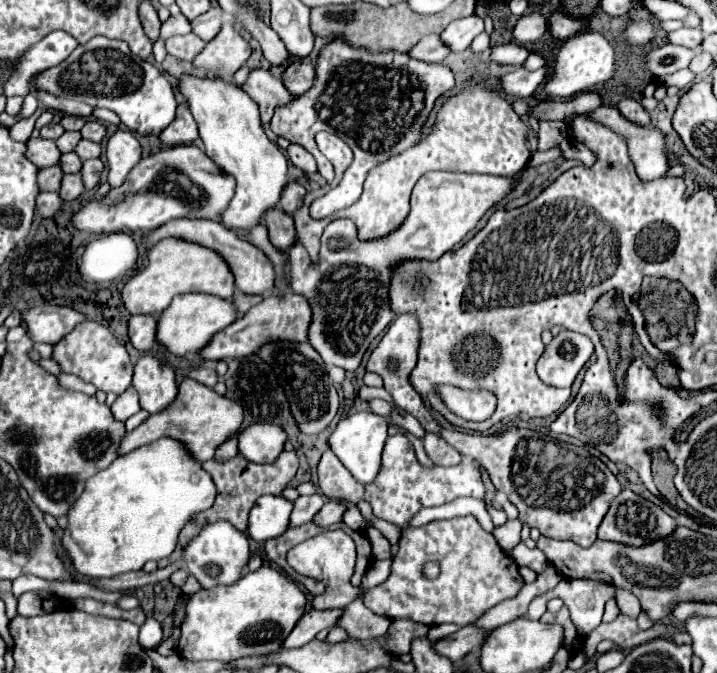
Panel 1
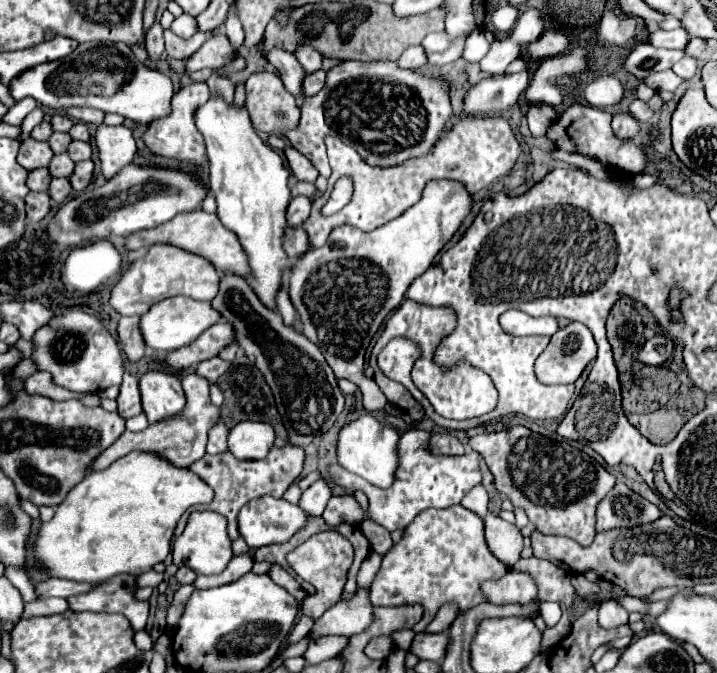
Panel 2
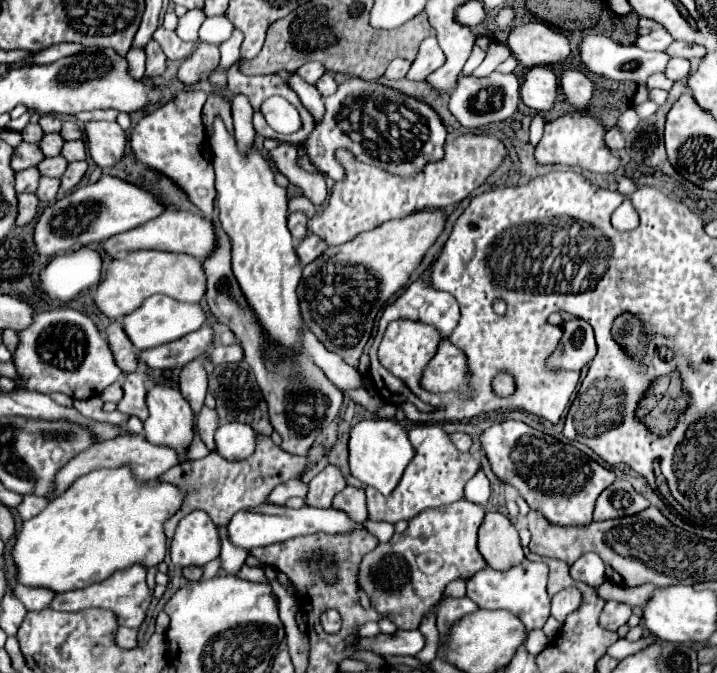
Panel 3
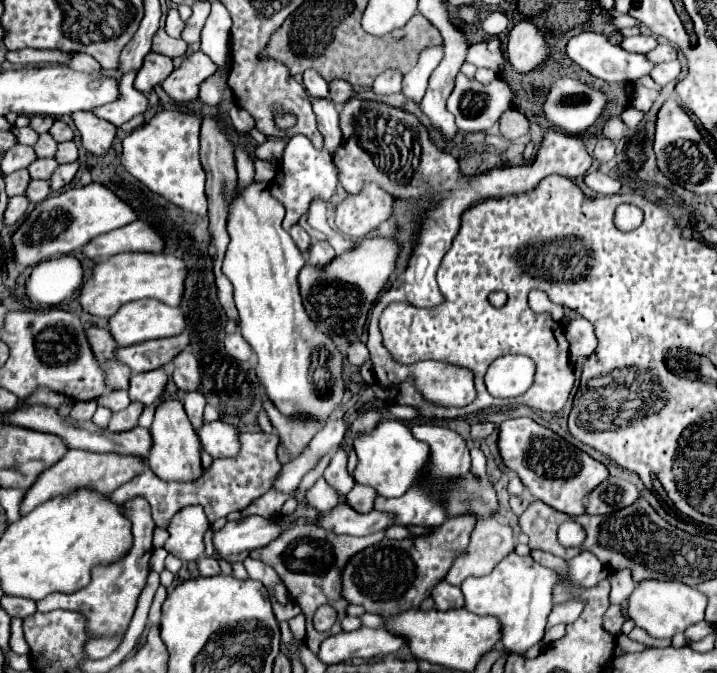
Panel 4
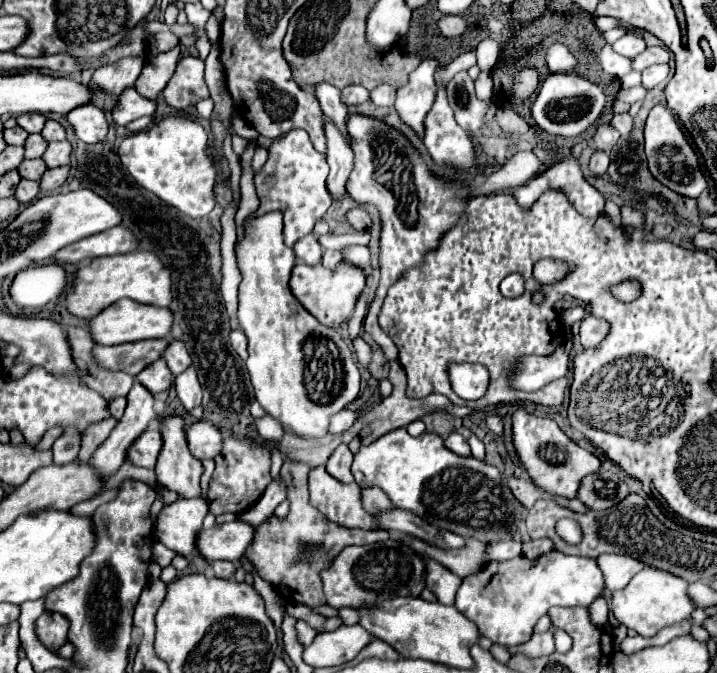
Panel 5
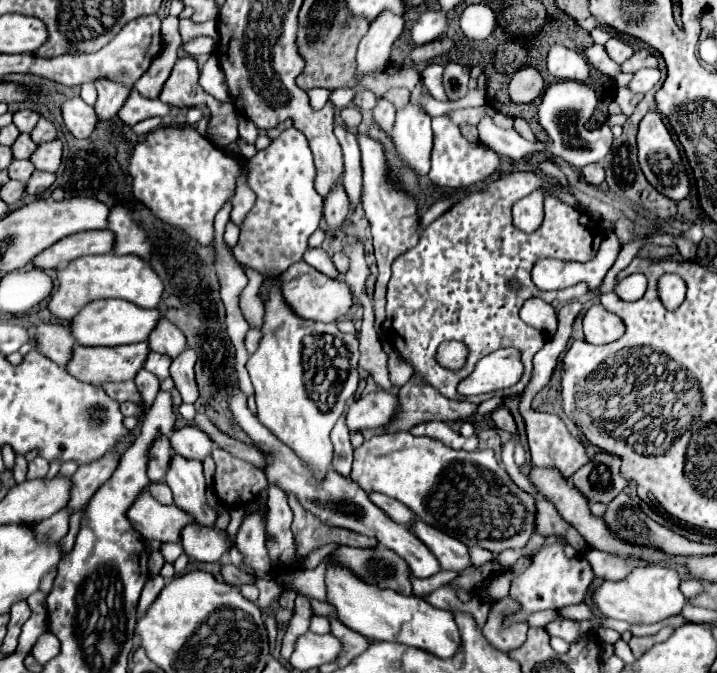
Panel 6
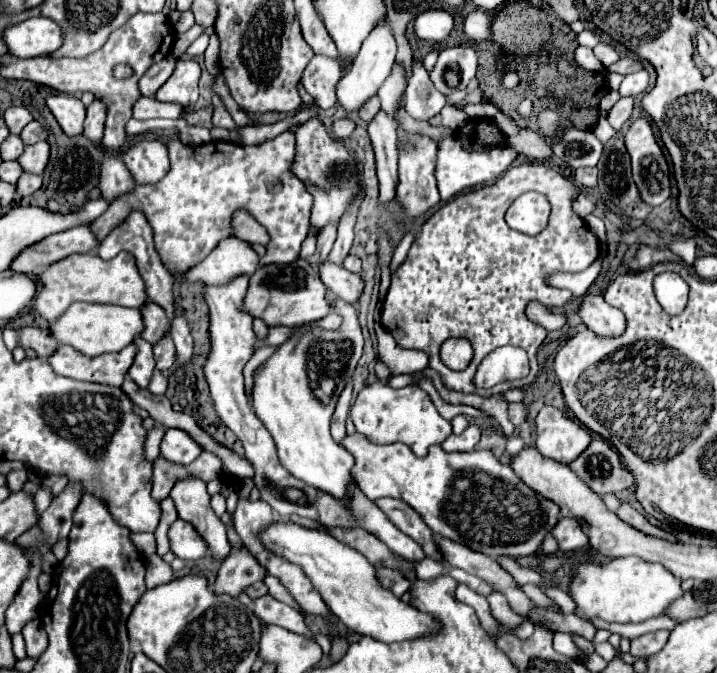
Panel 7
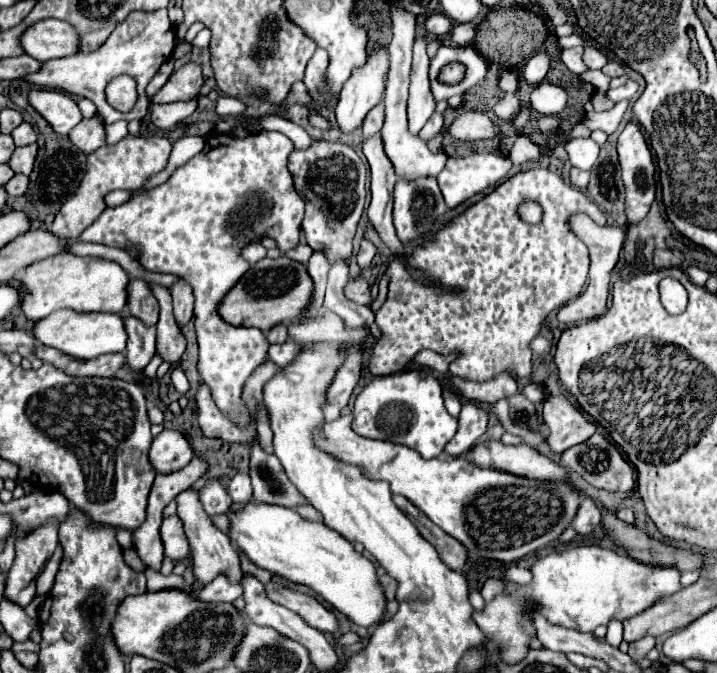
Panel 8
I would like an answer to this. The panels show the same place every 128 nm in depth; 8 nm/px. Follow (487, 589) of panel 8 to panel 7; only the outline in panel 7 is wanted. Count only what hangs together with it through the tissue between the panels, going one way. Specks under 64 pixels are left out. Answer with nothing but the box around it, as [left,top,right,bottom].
[488,592,526,628]

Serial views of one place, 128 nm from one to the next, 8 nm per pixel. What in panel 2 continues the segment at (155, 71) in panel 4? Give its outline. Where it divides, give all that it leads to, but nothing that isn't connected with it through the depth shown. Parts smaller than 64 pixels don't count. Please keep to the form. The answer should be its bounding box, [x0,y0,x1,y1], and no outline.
[146,22,164,60]

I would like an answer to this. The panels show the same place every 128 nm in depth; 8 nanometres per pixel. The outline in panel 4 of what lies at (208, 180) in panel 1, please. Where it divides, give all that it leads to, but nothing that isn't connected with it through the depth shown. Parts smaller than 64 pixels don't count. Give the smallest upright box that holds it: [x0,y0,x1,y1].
[12,182,136,266]

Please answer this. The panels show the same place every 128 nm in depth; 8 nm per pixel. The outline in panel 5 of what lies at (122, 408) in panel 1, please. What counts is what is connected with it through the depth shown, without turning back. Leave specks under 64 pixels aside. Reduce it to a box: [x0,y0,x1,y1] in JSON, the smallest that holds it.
[136,358,174,394]

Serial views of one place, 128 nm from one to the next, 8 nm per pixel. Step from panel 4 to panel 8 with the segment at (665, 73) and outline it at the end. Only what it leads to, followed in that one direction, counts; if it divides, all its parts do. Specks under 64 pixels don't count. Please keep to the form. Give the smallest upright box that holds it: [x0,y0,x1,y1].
[606,80,638,102]

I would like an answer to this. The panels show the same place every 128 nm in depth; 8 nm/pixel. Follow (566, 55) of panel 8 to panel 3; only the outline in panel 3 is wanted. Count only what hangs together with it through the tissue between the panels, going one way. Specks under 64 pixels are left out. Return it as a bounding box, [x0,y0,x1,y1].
[578,36,670,84]

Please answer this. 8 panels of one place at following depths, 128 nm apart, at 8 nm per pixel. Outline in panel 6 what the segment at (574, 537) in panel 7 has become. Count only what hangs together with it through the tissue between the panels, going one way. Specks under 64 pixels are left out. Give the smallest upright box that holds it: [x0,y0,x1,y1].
[506,534,594,624]

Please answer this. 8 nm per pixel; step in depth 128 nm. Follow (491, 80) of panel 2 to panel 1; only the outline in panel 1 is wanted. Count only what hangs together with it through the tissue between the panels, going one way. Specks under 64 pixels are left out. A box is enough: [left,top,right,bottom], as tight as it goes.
[498,68,548,98]

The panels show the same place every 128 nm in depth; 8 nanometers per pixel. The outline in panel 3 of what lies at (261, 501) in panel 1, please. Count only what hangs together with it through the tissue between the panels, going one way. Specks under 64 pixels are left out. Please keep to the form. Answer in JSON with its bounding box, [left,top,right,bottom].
[228,504,364,550]

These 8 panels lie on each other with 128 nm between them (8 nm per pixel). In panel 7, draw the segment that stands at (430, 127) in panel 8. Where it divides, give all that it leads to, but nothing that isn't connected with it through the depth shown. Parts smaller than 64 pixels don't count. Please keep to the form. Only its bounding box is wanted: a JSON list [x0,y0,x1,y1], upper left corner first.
[428,106,468,130]

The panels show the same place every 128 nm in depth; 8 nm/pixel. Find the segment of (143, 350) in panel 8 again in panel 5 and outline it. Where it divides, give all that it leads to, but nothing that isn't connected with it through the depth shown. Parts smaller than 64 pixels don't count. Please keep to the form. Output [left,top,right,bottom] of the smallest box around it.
[88,382,156,478]

